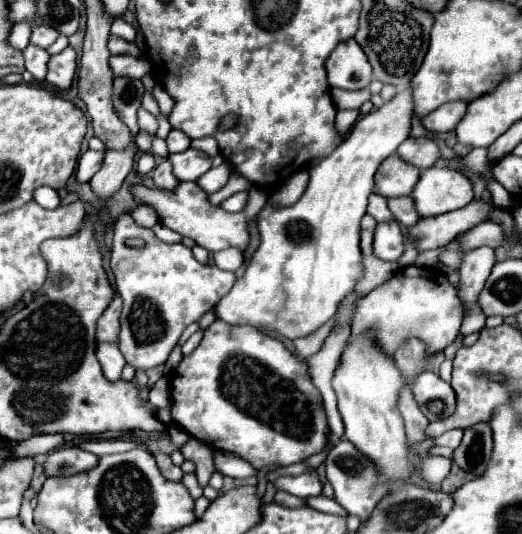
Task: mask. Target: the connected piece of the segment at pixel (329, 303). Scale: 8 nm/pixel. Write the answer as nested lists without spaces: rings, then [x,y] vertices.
[[[403,89],[383,107],[359,119],[329,157],[309,167],[309,185],[295,205],[275,209],[267,203],[263,207],[257,219],[261,243],[245,275],[215,305],[217,317],[227,323],[273,325],[283,337],[297,339],[315,333],[335,315],[337,305],[361,277],[359,223],[367,197],[373,193],[373,175],[383,159],[407,139],[411,117],[411,91]]]

